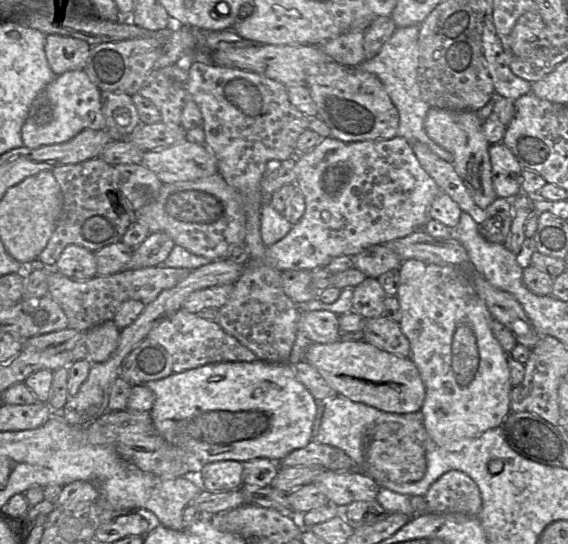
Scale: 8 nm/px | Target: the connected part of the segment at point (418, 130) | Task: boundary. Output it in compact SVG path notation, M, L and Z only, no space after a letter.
M419 25L397 28L380 51L369 60L356 66L362 71L376 75L383 84L399 112L399 127L397 136L405 138L410 144L423 143L443 160L453 164L453 155L435 143L424 129L424 119L431 108L420 94L417 81L419 64Z

